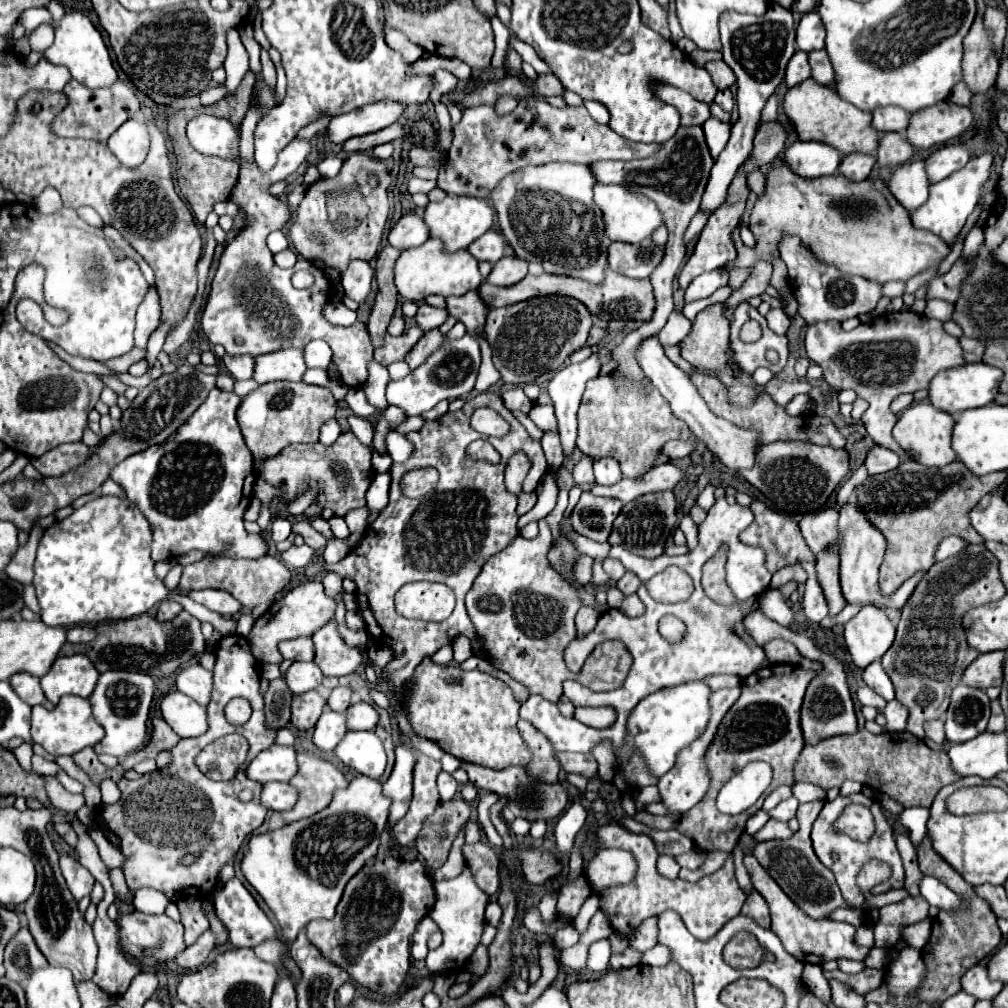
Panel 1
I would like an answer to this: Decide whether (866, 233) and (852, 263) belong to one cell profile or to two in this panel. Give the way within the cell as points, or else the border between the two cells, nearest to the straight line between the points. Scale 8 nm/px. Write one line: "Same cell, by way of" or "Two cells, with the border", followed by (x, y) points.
Same cell, by way of (859, 248)

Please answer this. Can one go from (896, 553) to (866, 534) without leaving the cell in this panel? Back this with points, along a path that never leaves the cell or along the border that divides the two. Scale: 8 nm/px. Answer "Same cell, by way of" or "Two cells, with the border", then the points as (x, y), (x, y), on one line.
Two cells, with the border (854, 499), (859, 503), (860, 511), (863, 511), (866, 519), (884, 535), (887, 541), (883, 563), (879, 568), (880, 589)

